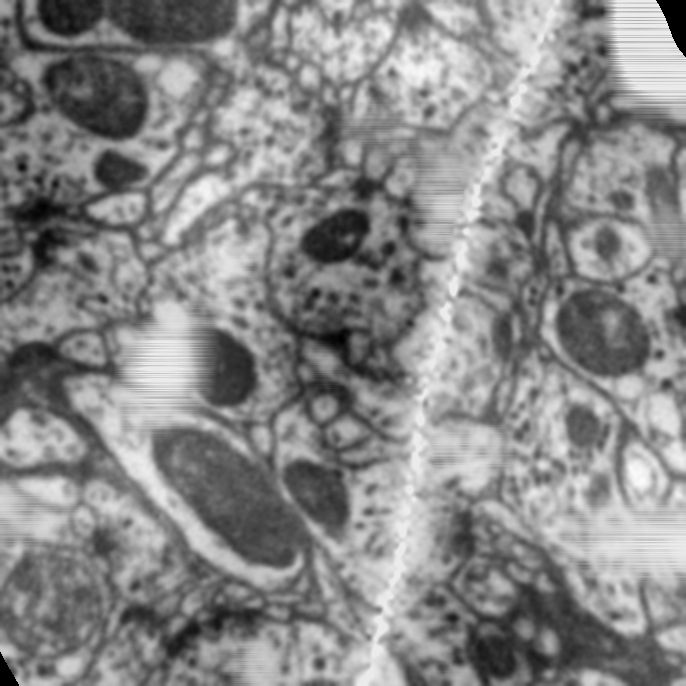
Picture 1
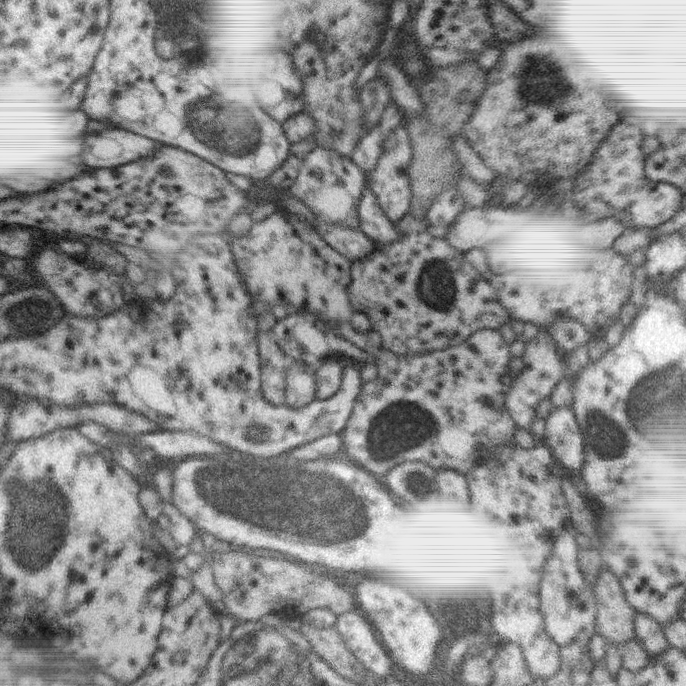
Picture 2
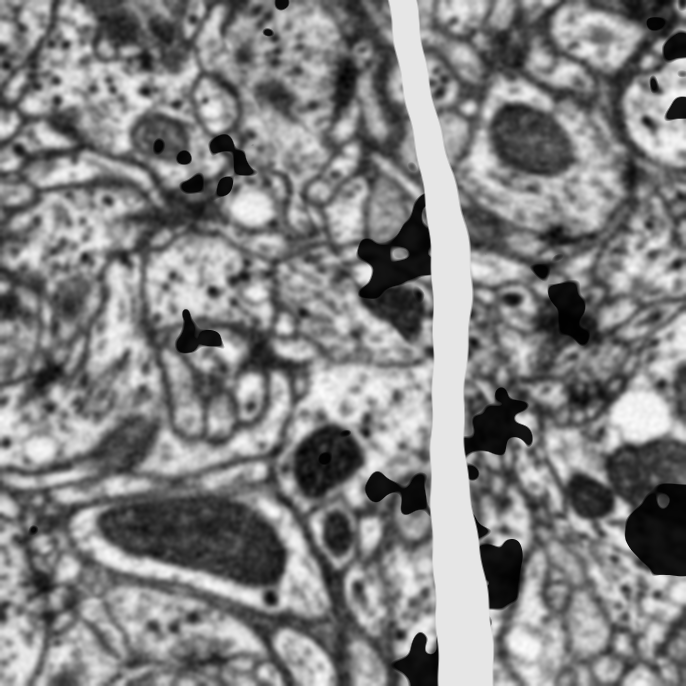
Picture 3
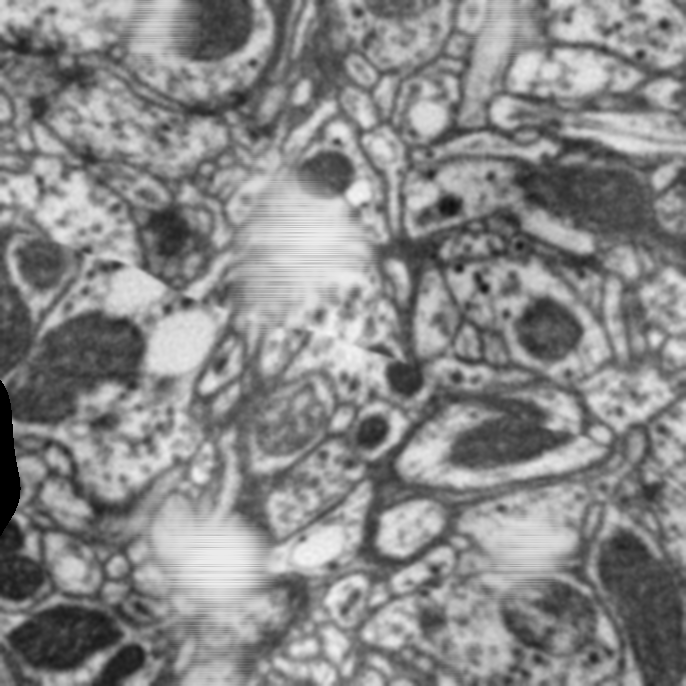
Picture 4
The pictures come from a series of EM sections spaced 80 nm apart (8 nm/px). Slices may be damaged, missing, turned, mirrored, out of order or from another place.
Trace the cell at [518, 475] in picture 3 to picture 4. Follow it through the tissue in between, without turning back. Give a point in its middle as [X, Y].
[226, 366]

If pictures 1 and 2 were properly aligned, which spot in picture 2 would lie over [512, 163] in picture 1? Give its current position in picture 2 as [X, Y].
[390, 110]

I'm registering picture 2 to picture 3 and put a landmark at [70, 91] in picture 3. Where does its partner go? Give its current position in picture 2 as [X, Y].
[131, 83]

